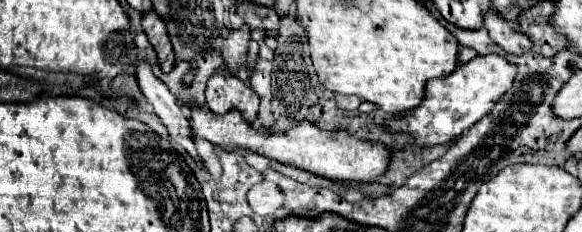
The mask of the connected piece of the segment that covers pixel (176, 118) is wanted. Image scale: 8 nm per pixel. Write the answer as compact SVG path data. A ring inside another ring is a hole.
M140 62L140 66L138 66L138 86L140 86L142 94L146 96L146 100L152 104L158 118L168 128L170 140L184 146L184 150L194 160L198 160L200 156L198 156L198 152L194 148L192 138L190 138L192 130L188 126L188 120L182 114L182 106L178 106L174 94L152 74L152 68L150 68L148 62Z

